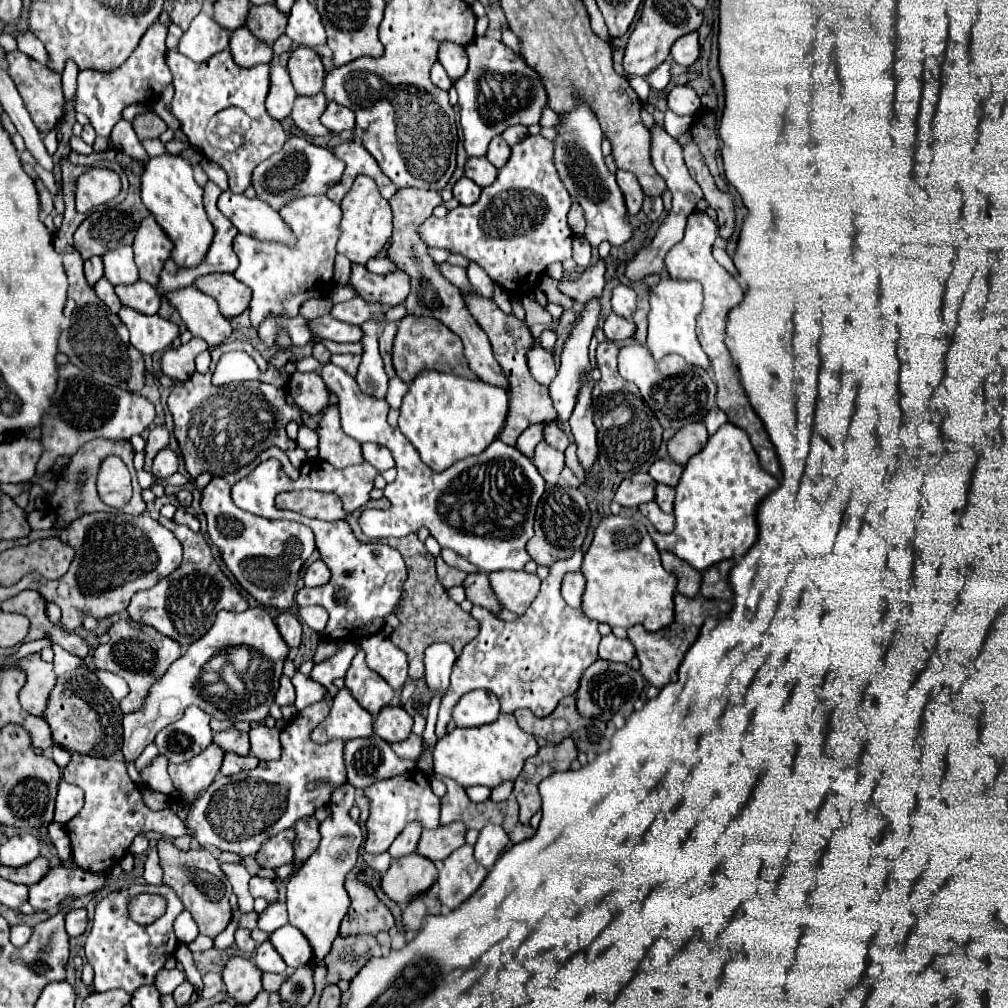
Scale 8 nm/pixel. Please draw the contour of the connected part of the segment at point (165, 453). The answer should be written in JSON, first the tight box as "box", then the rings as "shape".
{"box":[151,449,179,479],"shape":[[[161,449],[161,453],[155,455],[153,459],[153,465],[151,465],[151,471],[155,477],[163,479],[163,477],[169,477],[177,471],[179,467],[179,461],[177,461],[177,455],[171,451],[171,449]]]}

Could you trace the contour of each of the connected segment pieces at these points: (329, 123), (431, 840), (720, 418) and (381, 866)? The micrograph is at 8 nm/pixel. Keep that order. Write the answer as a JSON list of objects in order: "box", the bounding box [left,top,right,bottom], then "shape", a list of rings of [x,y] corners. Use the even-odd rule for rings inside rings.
[{"box":[321,101,355,133],"shape":[[[331,101],[327,105],[327,109],[323,111],[323,115],[321,115],[321,123],[333,133],[341,133],[345,129],[353,129],[355,113],[351,109],[347,109],[347,107],[341,107],[341,105]]]},{"box":[417,821,467,861],"shape":[[[455,821],[451,825],[439,825],[437,829],[423,829],[417,853],[431,861],[443,861],[465,843],[465,831],[467,829],[461,821]]]},{"box":[705,409,727,435],"shape":[[[713,409],[713,411],[709,411],[709,415],[705,417],[705,427],[707,427],[709,435],[713,435],[723,423],[727,423],[727,417],[725,417],[725,413],[723,413],[721,409]]]},{"box":[363,853,391,875],"shape":[[[363,853],[363,859],[369,867],[373,867],[375,871],[379,871],[381,875],[389,869],[391,865],[391,855],[389,853],[381,853],[381,855],[371,855],[371,853]]]}]

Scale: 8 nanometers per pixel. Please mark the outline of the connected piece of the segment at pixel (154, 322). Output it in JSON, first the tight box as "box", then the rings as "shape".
{"box":[117,307,179,355],"shape":[[[121,307],[117,315],[131,333],[131,345],[143,355],[161,353],[179,337],[179,325],[159,315],[143,315],[129,307]]]}

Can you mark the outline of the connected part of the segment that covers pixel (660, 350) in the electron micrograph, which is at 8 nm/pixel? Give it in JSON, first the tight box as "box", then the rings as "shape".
{"box":[647,277,711,373],"shape":[[[661,277],[661,281],[651,287],[649,291],[649,333],[647,333],[647,347],[651,355],[659,361],[669,353],[679,353],[685,357],[687,363],[697,365],[711,373],[711,361],[701,349],[695,333],[695,319],[703,309],[703,291],[701,283],[697,281],[673,281],[669,277]]]}

